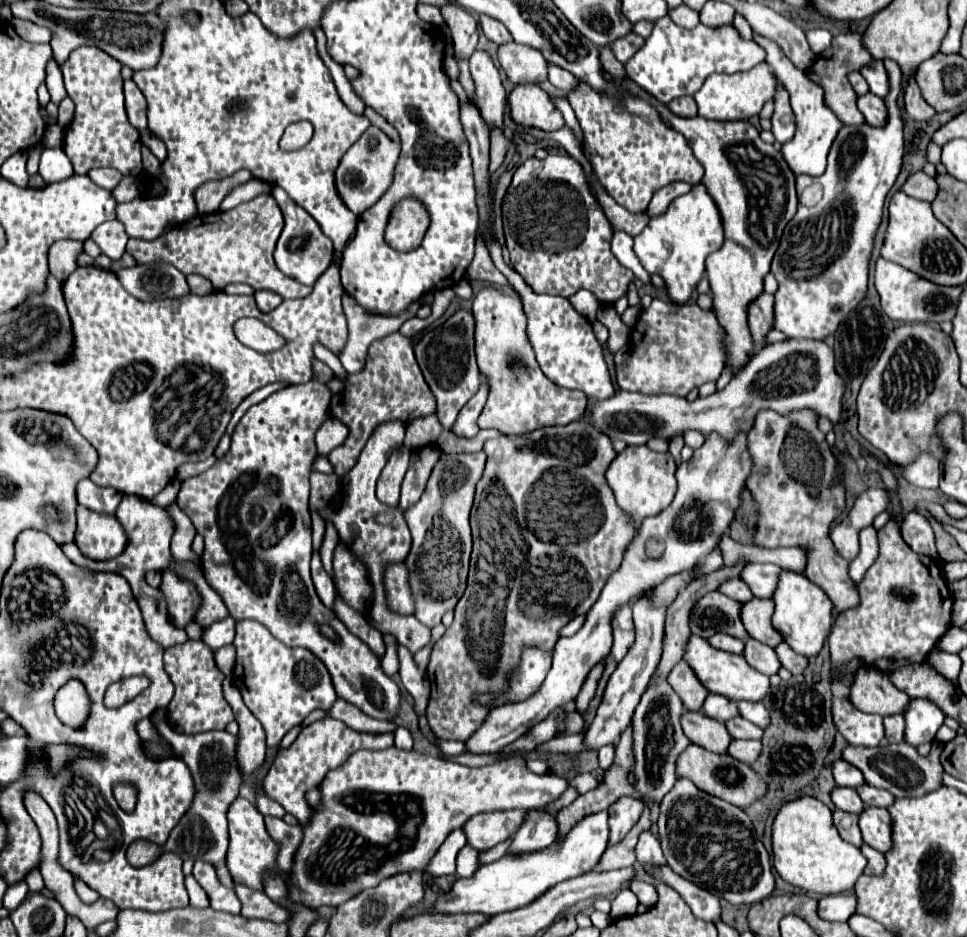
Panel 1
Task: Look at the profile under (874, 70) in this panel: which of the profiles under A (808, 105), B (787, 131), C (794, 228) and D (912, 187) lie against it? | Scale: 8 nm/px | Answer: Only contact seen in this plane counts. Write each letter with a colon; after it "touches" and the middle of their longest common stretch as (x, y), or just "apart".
A: apart
B: apart
C: touches (888, 79)
D: apart

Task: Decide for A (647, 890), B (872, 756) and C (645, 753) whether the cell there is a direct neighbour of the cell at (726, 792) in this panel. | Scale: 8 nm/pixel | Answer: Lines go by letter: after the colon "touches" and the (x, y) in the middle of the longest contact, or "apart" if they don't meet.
A: apart
B: apart
C: touches (676, 759)

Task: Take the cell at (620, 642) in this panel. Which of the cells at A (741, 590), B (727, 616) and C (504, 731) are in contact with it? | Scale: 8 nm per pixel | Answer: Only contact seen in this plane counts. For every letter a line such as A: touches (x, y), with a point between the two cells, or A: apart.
A: apart
B: apart
C: touches (611, 624)

